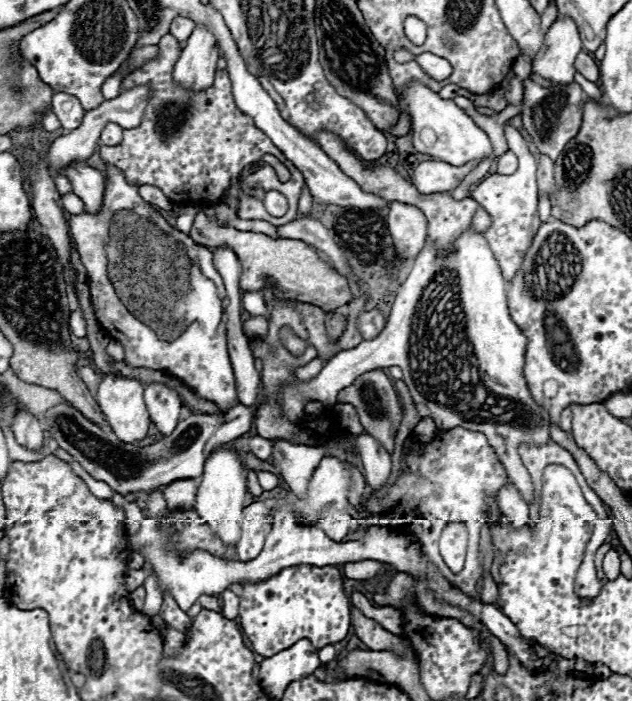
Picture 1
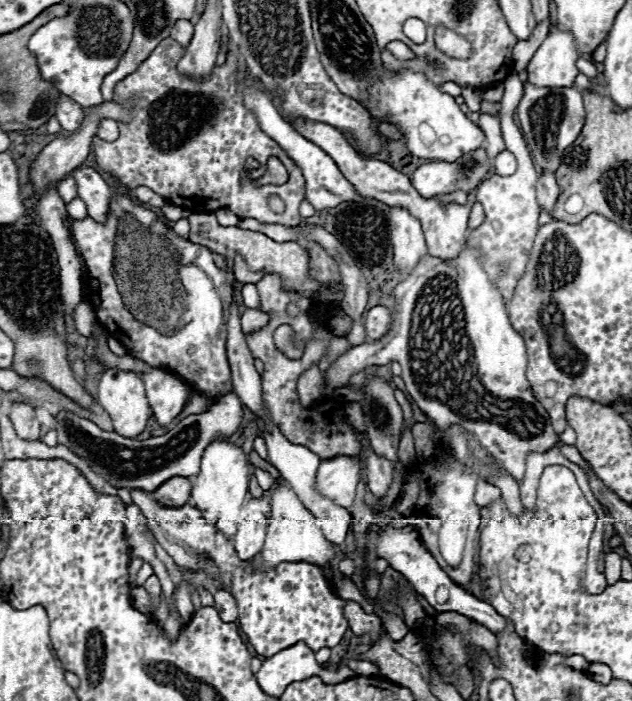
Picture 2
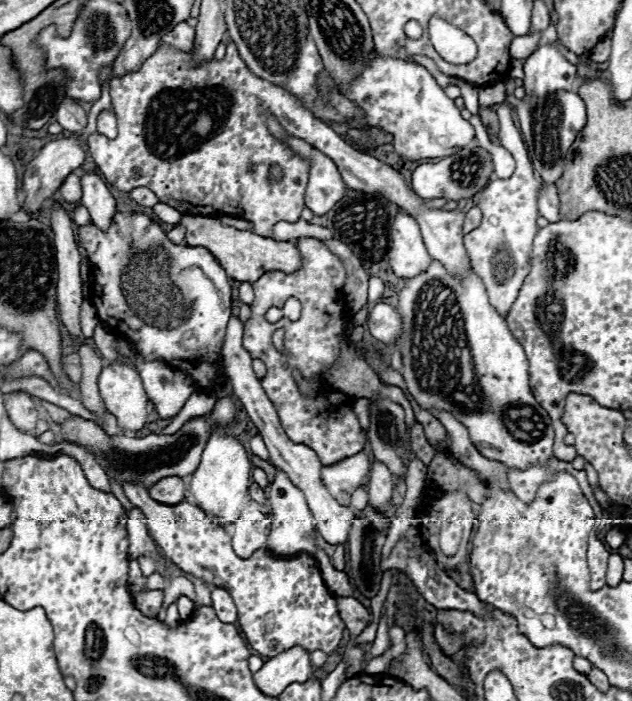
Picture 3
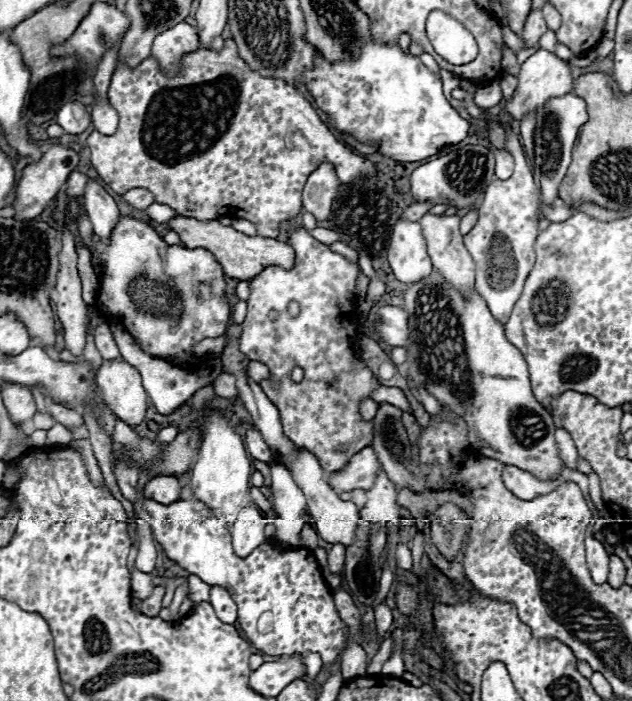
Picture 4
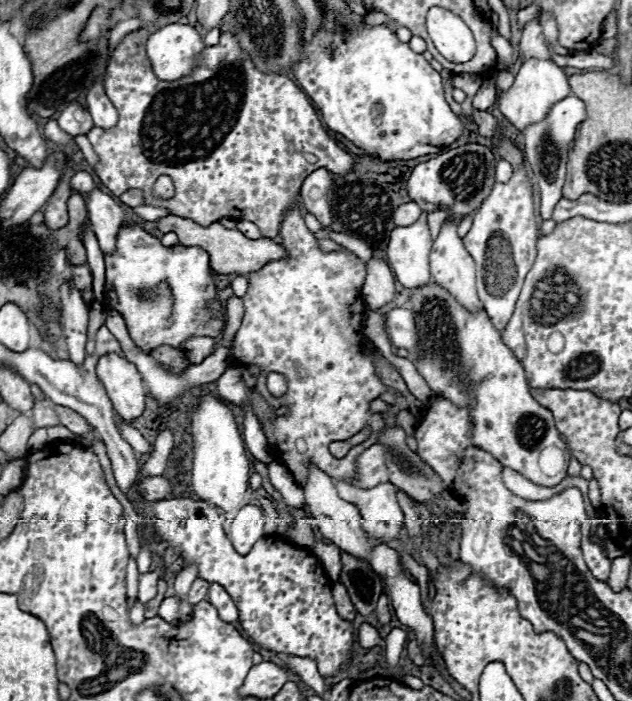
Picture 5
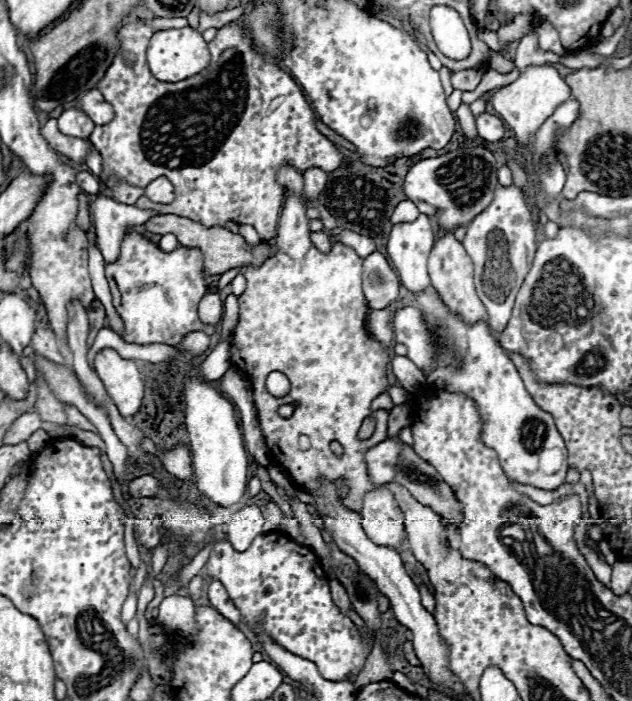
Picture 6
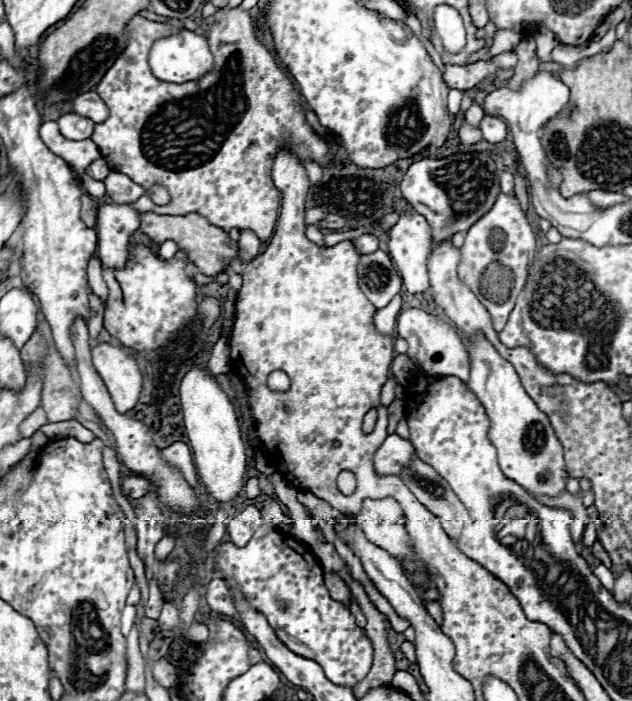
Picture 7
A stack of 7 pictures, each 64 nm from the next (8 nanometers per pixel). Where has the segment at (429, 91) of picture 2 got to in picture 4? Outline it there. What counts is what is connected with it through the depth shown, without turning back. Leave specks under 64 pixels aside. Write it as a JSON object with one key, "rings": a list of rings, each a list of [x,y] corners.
{"rings":[[[370,42],[360,50],[356,60],[346,58],[338,64],[316,56],[316,68],[306,72],[306,86],[314,104],[324,110],[336,124],[338,132],[350,132],[362,142],[378,142],[378,152],[398,162],[416,162],[440,154],[446,146],[460,144],[470,134],[470,122],[464,120],[442,92],[442,80],[432,74],[418,58],[406,54],[400,46]]]}

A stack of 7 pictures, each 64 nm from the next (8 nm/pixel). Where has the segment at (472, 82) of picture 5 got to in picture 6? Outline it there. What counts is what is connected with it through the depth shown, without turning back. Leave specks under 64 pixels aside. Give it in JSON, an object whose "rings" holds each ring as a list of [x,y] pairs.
{"rings":[[[480,66],[480,70],[460,70],[460,72],[452,72],[452,86],[456,90],[472,92],[480,84],[484,72],[486,72],[486,66]]]}

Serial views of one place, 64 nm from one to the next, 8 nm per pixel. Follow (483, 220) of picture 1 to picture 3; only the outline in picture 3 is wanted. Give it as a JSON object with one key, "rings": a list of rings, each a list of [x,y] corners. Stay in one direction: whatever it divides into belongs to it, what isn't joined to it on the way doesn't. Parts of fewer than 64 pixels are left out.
{"rings":[[[478,206],[470,208],[470,212],[466,214],[466,220],[464,220],[464,234],[472,232],[472,230],[480,224],[480,220],[482,220],[482,212],[480,212],[480,208],[478,208]]]}

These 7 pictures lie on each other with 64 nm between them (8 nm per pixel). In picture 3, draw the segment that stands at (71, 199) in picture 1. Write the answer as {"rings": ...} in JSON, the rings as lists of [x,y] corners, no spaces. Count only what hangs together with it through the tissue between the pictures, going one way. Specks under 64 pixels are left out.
{"rings":[[[76,204],[74,208],[72,208],[72,220],[74,220],[74,224],[76,226],[84,226],[84,224],[88,224],[90,222],[90,216],[88,216],[88,210],[82,206],[82,204]]]}

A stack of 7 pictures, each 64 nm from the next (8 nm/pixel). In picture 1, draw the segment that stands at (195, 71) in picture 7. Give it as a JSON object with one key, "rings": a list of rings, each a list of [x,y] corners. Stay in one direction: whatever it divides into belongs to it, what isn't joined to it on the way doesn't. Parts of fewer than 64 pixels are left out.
{"rings":[[[178,16],[178,18],[174,18],[172,20],[172,26],[170,26],[170,34],[178,40],[178,42],[184,42],[190,34],[192,34],[192,30],[194,30],[194,22],[190,20],[190,18],[184,18],[184,16]]]}

